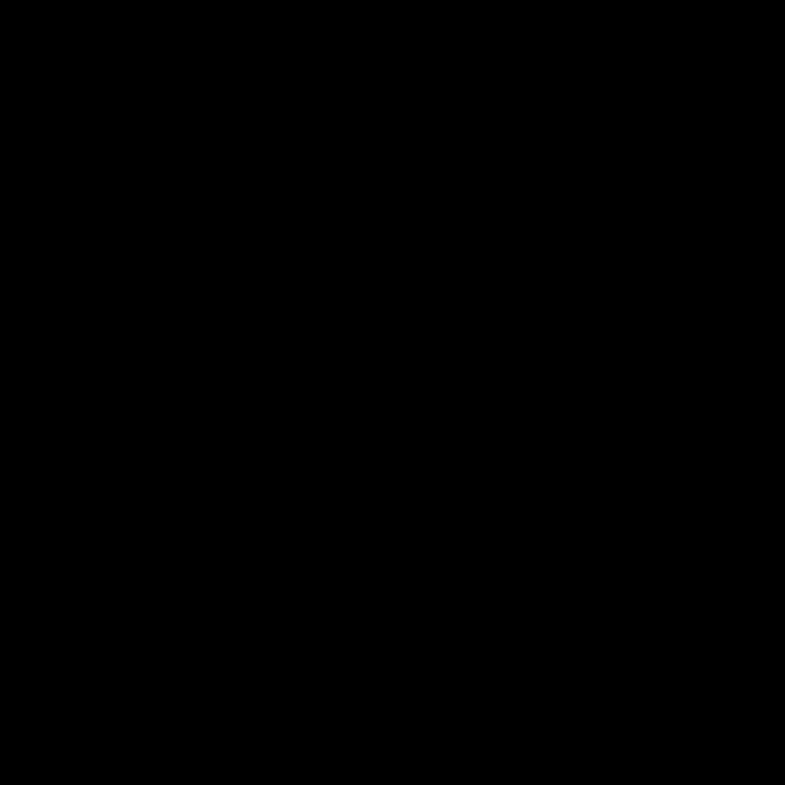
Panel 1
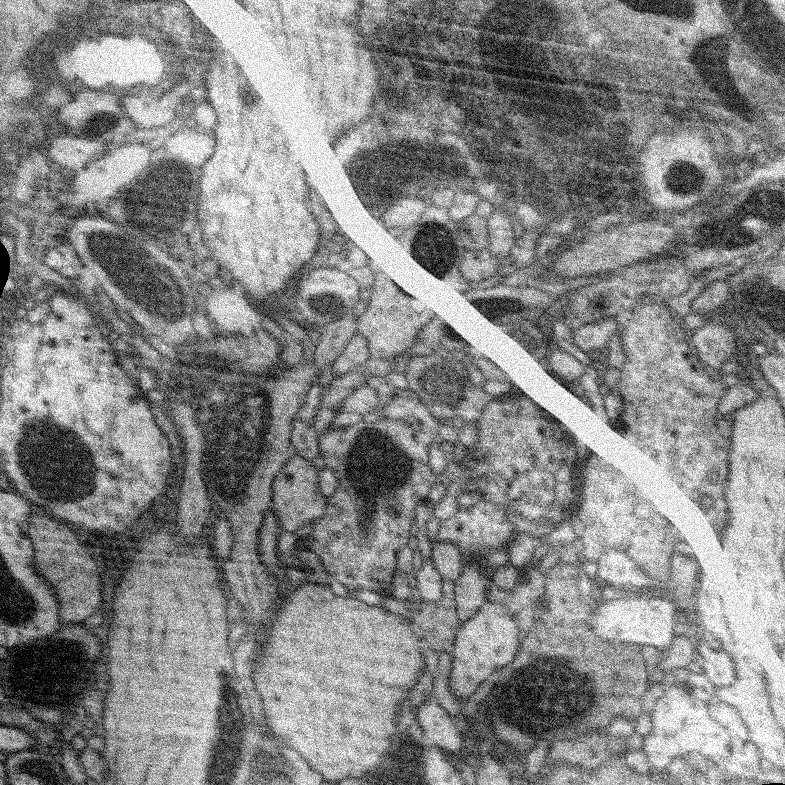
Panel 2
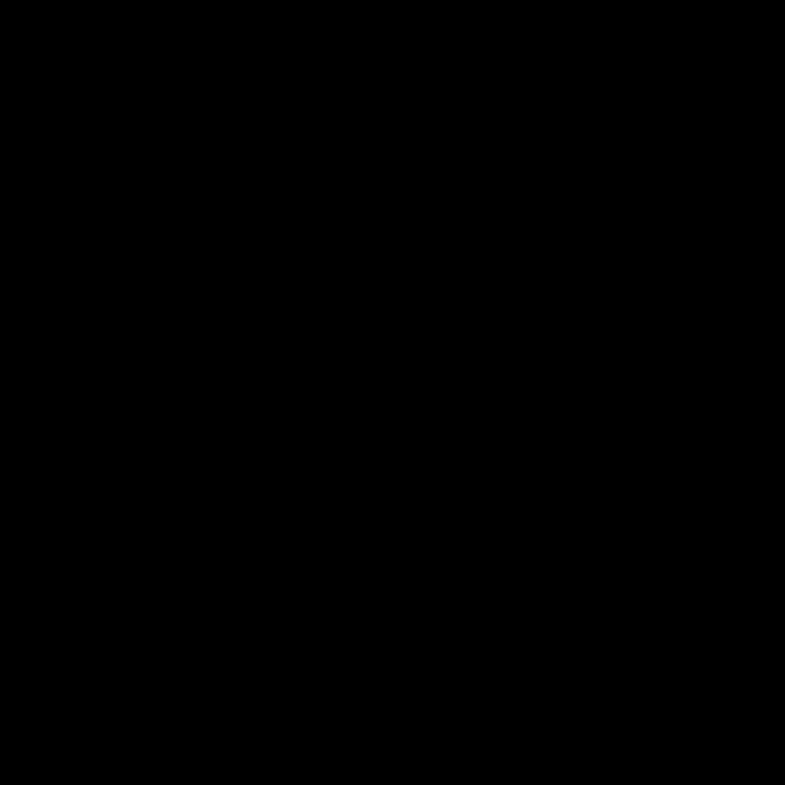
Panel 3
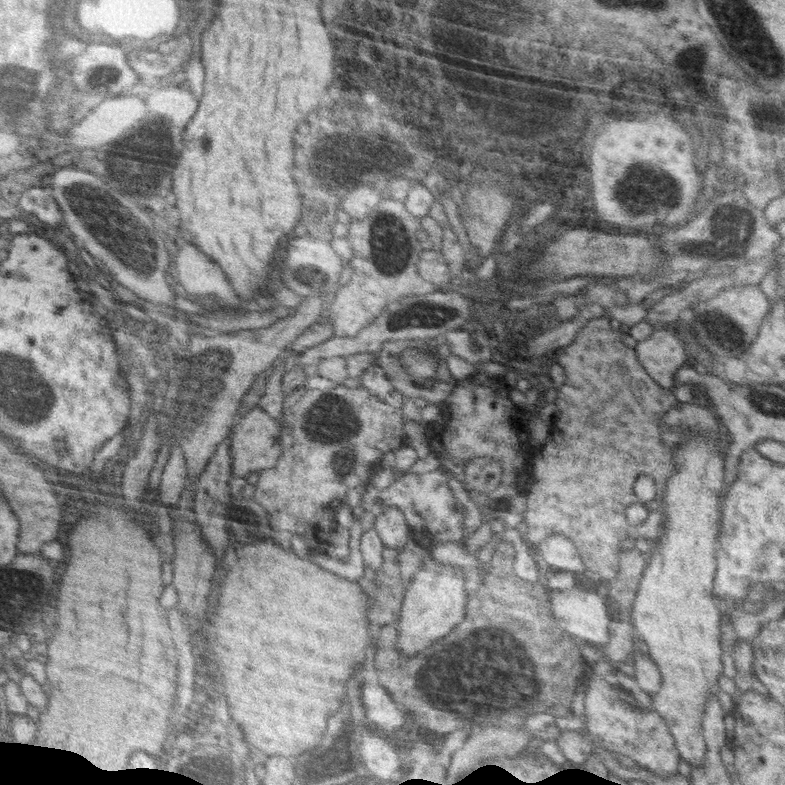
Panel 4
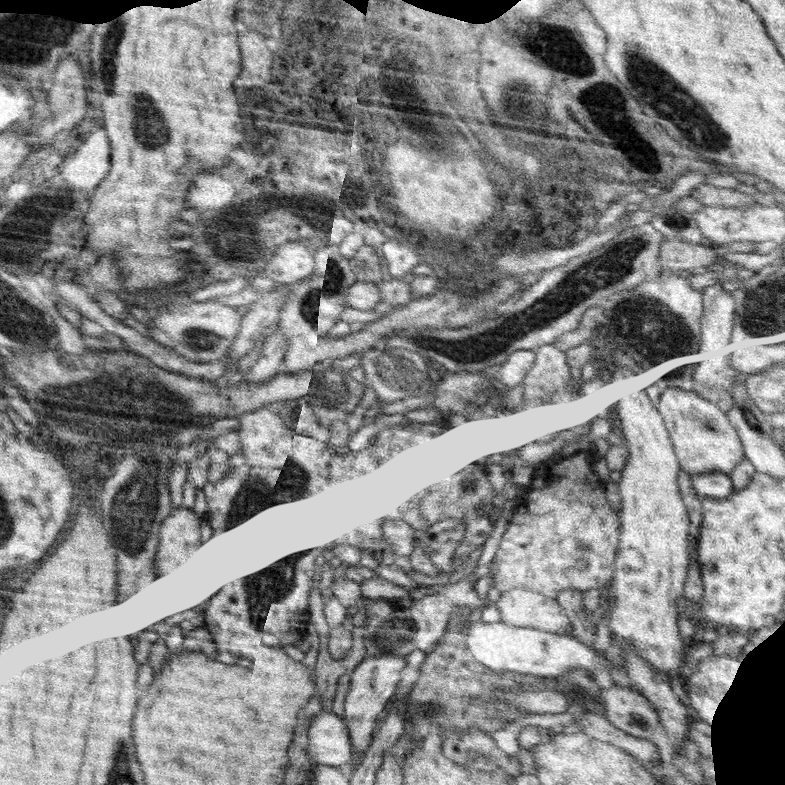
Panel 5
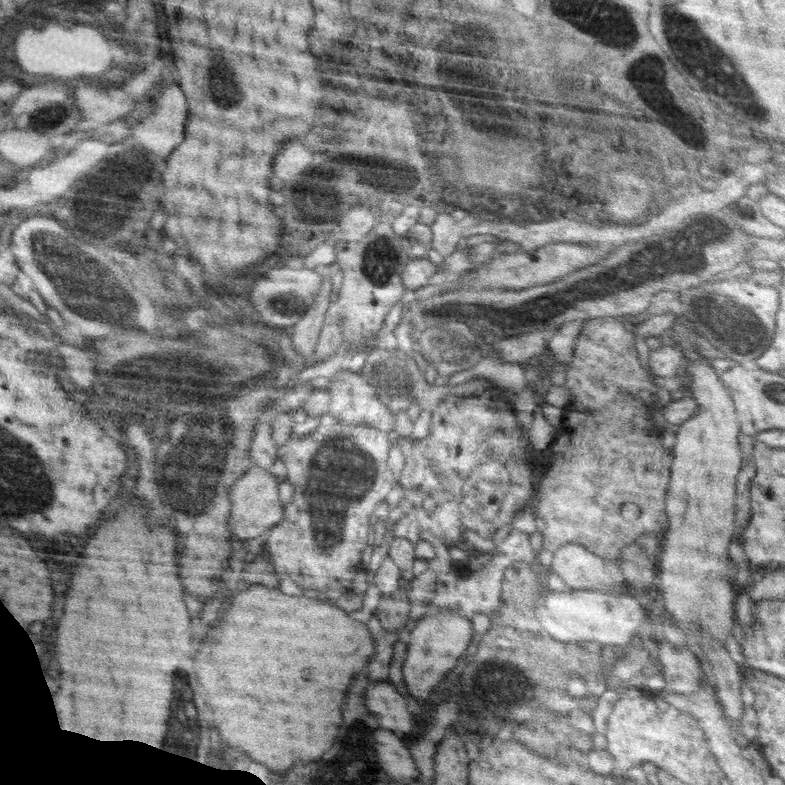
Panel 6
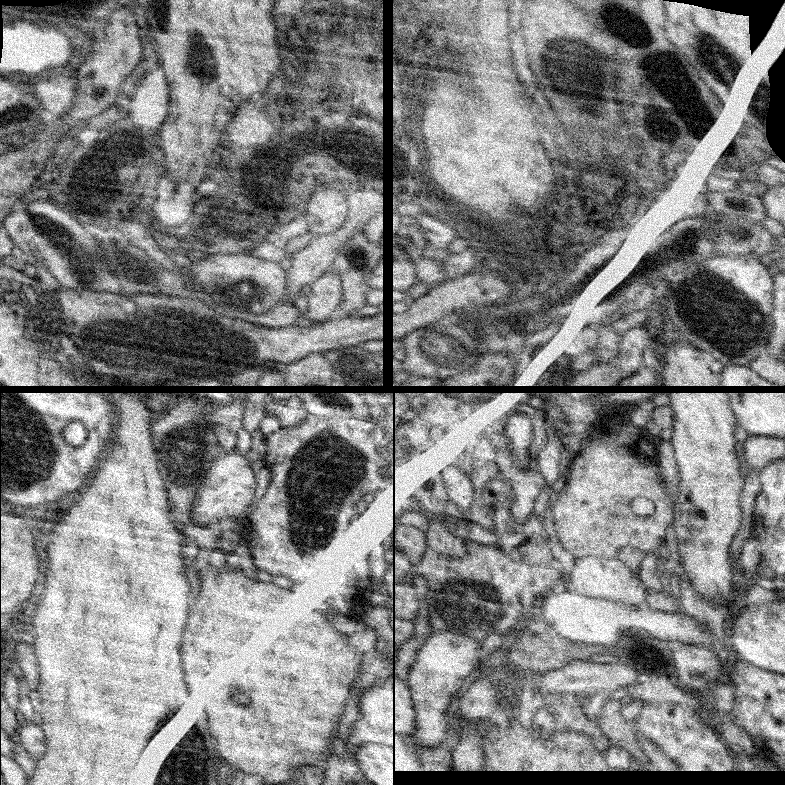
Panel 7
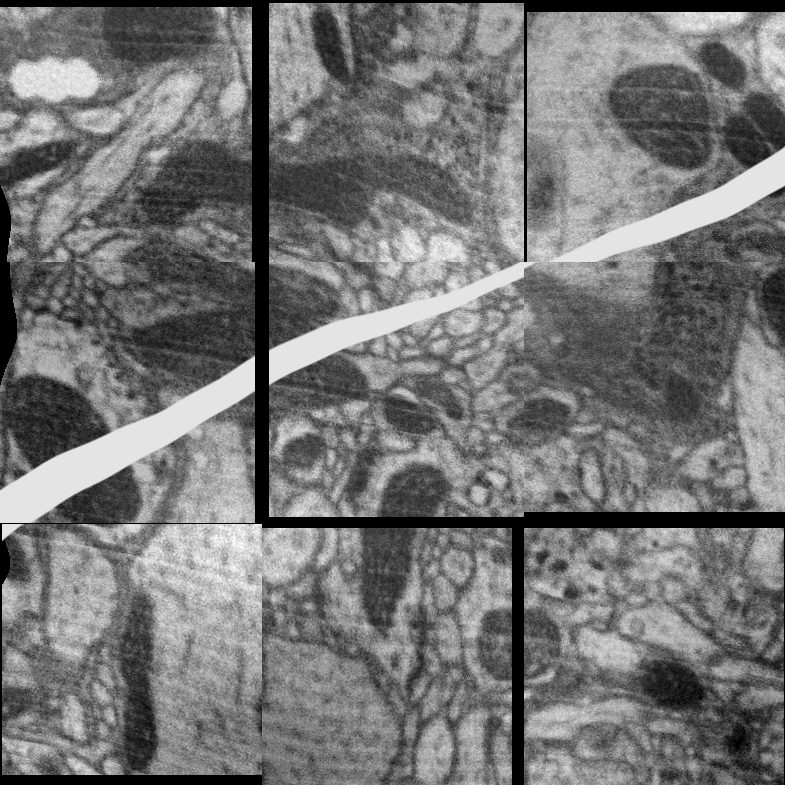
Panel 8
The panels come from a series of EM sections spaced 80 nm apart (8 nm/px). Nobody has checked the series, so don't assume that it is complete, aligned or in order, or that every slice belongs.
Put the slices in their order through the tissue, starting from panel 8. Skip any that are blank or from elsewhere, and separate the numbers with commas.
8, 7, 5, 6, 2, 4

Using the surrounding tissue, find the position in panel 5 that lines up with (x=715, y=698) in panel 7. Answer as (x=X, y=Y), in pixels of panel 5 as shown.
(x=661, y=750)

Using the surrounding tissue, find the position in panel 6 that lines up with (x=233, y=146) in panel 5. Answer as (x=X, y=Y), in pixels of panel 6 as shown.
(x=303, y=102)

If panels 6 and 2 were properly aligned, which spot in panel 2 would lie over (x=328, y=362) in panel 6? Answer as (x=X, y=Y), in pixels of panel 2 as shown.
(x=360, y=364)

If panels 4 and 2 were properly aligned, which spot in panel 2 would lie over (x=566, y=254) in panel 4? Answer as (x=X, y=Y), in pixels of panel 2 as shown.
(x=613, y=243)

